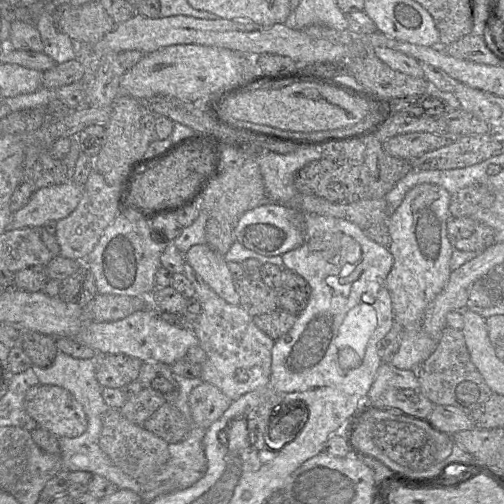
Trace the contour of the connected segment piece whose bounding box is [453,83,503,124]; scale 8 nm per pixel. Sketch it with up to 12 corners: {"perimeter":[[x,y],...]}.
{"perimeter":[[463,83],[453,92],[461,110],[494,124],[503,110]]}

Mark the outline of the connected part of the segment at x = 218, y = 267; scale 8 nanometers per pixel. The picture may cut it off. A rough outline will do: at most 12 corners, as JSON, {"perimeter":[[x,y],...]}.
{"perimeter":[[206,243],[186,263],[224,301],[239,295],[223,256]]}

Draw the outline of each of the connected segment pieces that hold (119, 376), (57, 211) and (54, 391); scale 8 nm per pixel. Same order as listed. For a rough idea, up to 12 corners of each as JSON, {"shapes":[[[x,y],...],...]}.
{"shapes":[[[123,354],[98,355],[102,387],[138,379],[142,361]],[[83,185],[39,188],[12,214],[8,229],[40,228],[68,216]],[[33,386],[24,405],[56,437],[87,429],[83,406],[61,387]]]}

